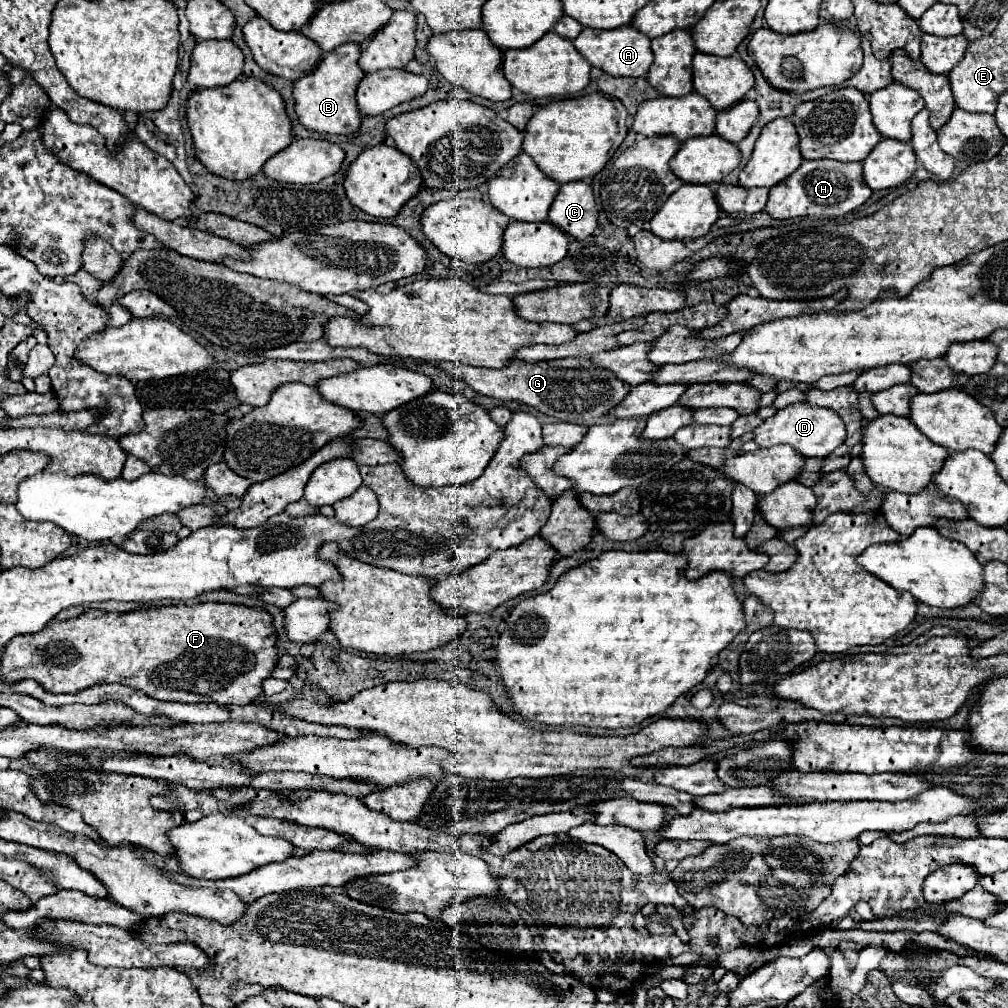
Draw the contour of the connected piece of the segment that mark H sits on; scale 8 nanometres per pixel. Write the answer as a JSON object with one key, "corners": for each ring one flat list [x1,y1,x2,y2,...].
{"corners":[[817,159,817,161,803,161,801,167,793,175,777,183,769,191,769,201,767,201,765,211,773,219,793,219,793,217,803,217,803,215,841,217,857,209,859,205,863,205,869,197,871,197,871,189,863,181,861,163]]}

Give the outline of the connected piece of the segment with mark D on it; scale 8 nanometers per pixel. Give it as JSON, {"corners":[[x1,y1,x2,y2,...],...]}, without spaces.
{"corners":[[793,403,779,409,773,417,765,419,755,431,755,443,759,447,773,447,779,443,787,443,803,457,827,457,835,447,845,441,845,425,839,415,825,407,811,407,807,403]]}

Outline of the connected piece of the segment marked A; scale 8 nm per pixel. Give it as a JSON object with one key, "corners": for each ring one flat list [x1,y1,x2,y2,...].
{"corners":[[619,27,611,31,583,29,583,33,573,41,573,45,591,63,591,67,599,67,601,71,613,77,645,77,653,63,649,41,649,37,645,37,641,31,633,27]]}

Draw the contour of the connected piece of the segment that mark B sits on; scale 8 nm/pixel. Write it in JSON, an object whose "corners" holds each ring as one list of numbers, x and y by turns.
{"corners":[[357,43,339,45,337,49,325,53,325,57,321,59,315,71,311,71,309,75,293,83,295,113,299,117,299,123,305,129,329,133,329,135,349,135,359,129,361,119,359,119,359,109,355,103,355,89,365,75,357,65,359,53,361,51]]}

